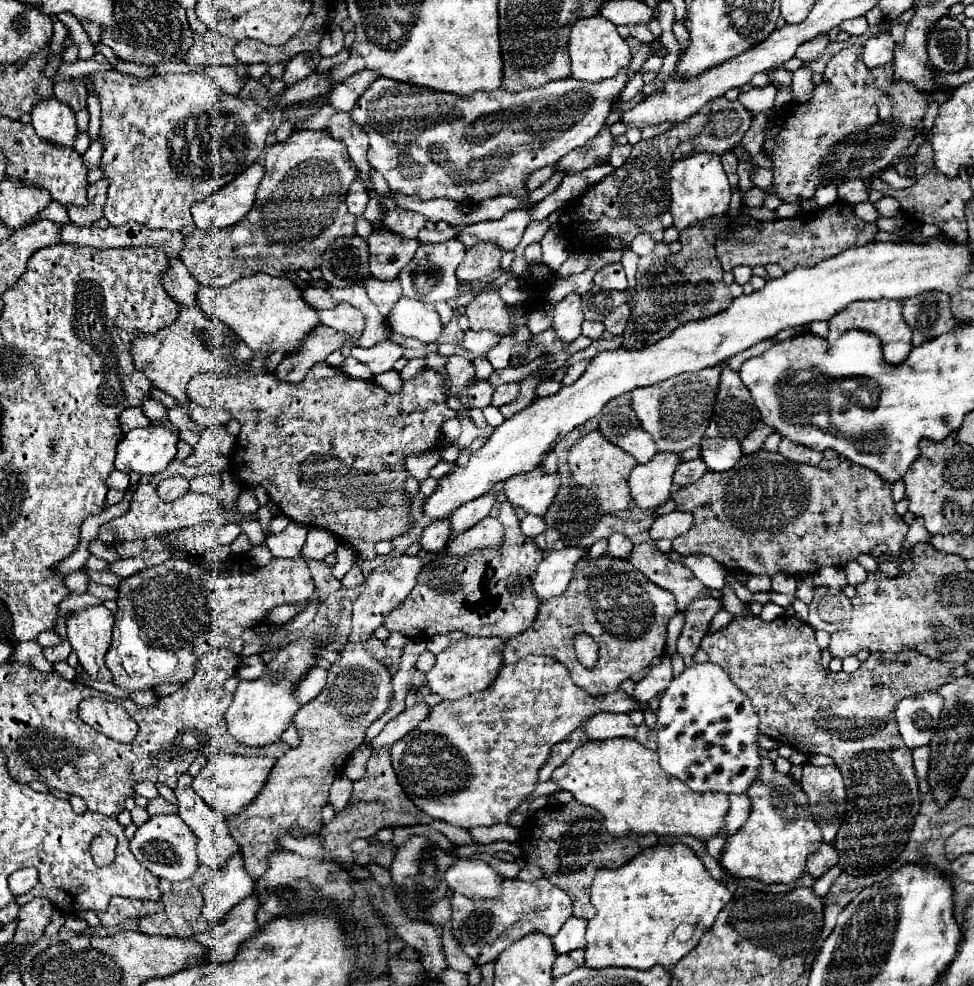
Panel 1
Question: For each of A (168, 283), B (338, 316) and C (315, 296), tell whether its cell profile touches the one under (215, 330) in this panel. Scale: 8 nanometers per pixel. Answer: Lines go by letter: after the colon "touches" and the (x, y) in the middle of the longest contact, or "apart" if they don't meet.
A: touches (187, 304)
B: apart
C: apart

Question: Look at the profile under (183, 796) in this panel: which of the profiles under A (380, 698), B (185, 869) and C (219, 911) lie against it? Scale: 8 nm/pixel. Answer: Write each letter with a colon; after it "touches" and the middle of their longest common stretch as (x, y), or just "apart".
A: touches (231, 835)
B: touches (193, 834)
C: touches (227, 859)

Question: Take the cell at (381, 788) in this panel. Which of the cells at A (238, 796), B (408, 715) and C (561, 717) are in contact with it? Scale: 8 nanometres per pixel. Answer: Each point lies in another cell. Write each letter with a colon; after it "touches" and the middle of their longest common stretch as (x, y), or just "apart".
A: apart
B: touches (381, 748)
C: touches (414, 803)

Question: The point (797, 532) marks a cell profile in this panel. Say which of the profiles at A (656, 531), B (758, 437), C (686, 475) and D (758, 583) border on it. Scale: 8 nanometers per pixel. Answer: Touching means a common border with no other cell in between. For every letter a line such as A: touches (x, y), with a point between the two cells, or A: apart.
A: touches (691, 525)
B: touches (752, 452)
C: touches (696, 480)
D: touches (761, 574)

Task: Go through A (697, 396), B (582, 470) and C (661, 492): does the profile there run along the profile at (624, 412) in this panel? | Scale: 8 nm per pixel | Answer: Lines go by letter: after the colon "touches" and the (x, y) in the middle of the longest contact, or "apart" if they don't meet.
A: touches (644, 429)
B: touches (618, 445)
C: touches (648, 460)

